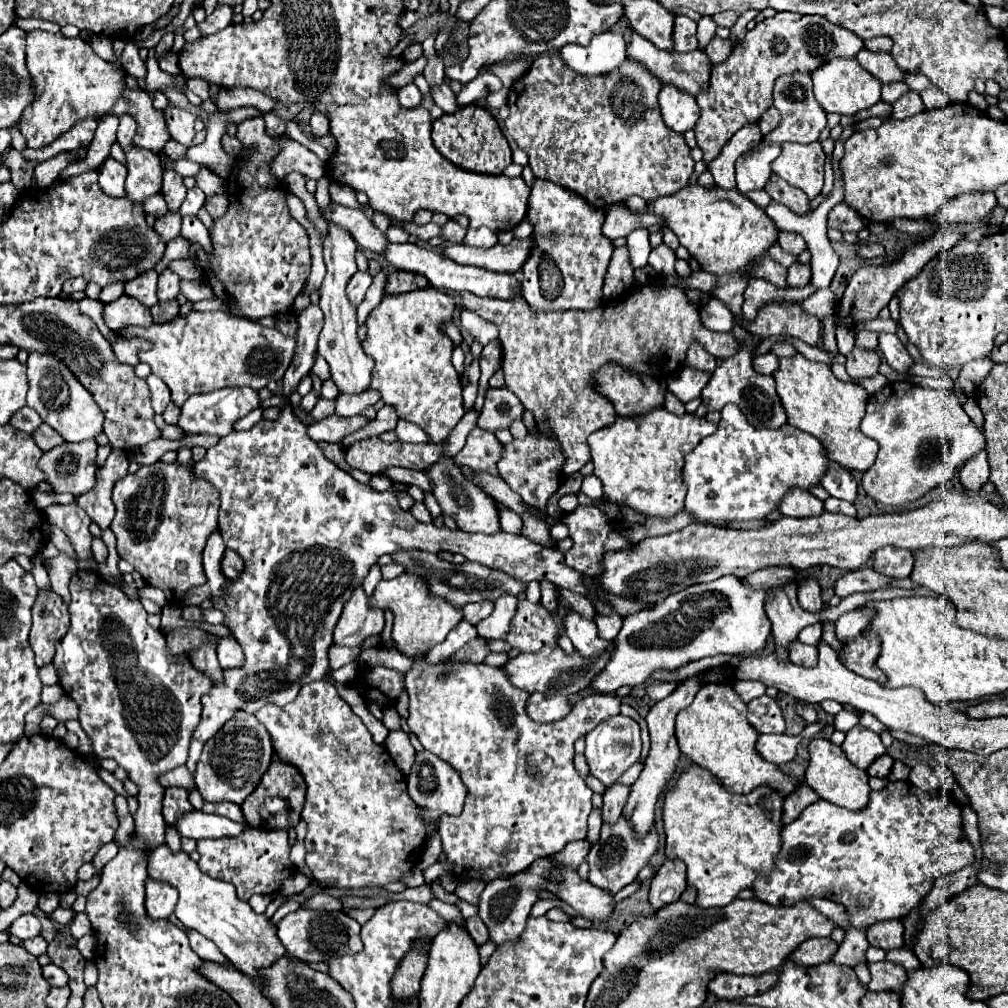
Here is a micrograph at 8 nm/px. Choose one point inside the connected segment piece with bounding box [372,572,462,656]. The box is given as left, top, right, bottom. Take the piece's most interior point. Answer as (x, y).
(421, 620)

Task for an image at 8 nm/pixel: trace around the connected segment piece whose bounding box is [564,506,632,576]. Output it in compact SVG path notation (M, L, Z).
M578 506L574 512L570 512L568 516L564 516L564 522L568 522L570 526L570 538L572 538L572 548L564 554L566 556L566 564L572 566L574 570L588 574L588 576L600 576L602 568L602 556L608 550L624 550L630 548L632 542L628 538L624 538L618 532L618 526L614 522L608 520L608 516L600 510L600 508L586 508L586 506Z

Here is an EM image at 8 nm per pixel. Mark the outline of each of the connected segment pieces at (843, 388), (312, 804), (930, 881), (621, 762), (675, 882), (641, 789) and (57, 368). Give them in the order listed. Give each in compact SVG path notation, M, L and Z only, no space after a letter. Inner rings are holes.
M802 354L780 358L780 370L774 372L774 380L790 426L818 438L824 444L826 456L848 470L866 472L872 466L878 454L878 442L864 436L858 428L868 402L868 392L862 386L840 382L828 364L810 362Z
M312 682L310 686L304 686L288 706L264 706L256 712L256 718L270 732L274 752L284 762L294 764L306 780L308 792L302 818L308 822L304 840L306 864L312 870L314 880L330 882L336 888L380 888L388 882L398 882L406 870L414 868L416 854L424 846L424 822L420 822L418 810L408 796L406 778L396 770L384 746L372 742L362 720L350 710L330 682Z
M888 780L882 790L870 794L864 810L852 812L818 800L810 804L792 824L782 828L782 848L770 874L758 874L752 892L756 900L772 906L794 906L810 898L826 898L842 904L852 928L868 928L880 920L906 918L932 890L936 878L958 872L974 862L974 848L962 830L962 804L946 790L926 792L908 780Z
M618 714L618 716L604 720L602 724L598 724L586 736L586 752L584 754L586 754L586 762L590 766L592 776L596 776L604 786L612 786L628 766L638 762L640 750L642 750L642 740L640 740L638 722L634 722L628 716Z
M666 860L656 876L652 878L650 886L650 904L654 910L672 904L680 898L686 888L686 866L682 860Z
M688 678L684 680L674 694L670 694L668 698L660 700L656 706L650 708L648 716L646 716L646 722L648 722L648 730L650 730L650 752L648 752L648 758L644 762L644 770L640 774L640 778L630 786L630 796L628 796L628 802L622 810L622 816L624 820L628 820L632 824L632 830L636 834L636 838L644 838L648 836L648 830L652 828L652 822L654 822L654 806L656 806L656 800L660 796L660 792L664 790L664 786L668 784L668 780L672 778L674 770L676 770L676 762L680 758L680 750L678 750L678 744L676 744L676 736L674 736L674 722L676 722L676 714L680 710L684 710L692 698L696 696L698 688L700 688L700 680L698 678Z
M30 352L28 356L28 406L34 408L40 418L52 426L66 442L82 442L88 438L94 438L98 432L102 432L104 414L94 402L92 394L78 382L78 378L70 372L70 368L52 354L40 354Z

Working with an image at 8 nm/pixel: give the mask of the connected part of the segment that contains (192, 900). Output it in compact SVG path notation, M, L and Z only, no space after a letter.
M166 844L158 846L150 854L148 874L150 878L170 882L178 890L180 898L174 910L176 918L186 928L192 928L206 936L208 940L212 940L220 948L220 952L228 958L228 962L242 974L250 976L254 982L260 982L258 974L260 968L270 968L280 958L288 956L288 952L276 938L276 924L272 924L272 920L266 918L264 914L256 914L248 902L236 898L234 886L228 886L226 882L202 874L198 864L190 860L186 852L174 856Z

